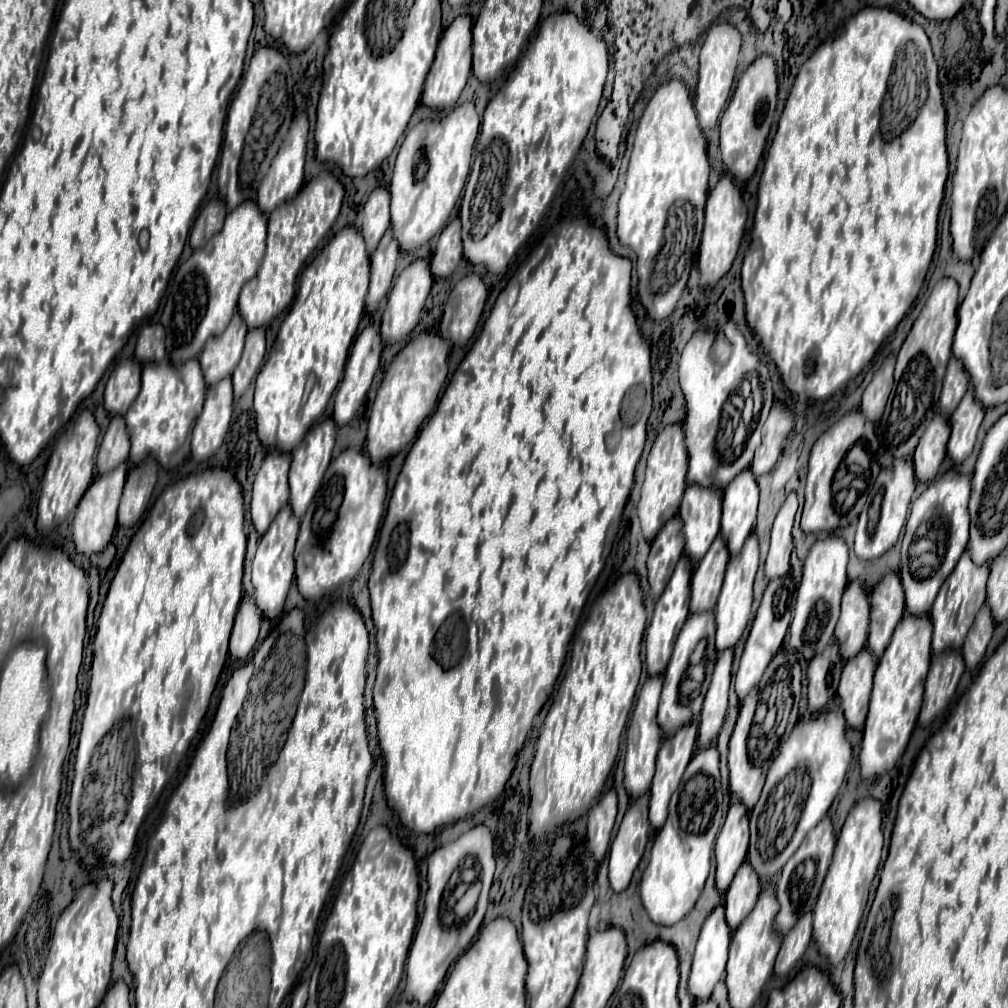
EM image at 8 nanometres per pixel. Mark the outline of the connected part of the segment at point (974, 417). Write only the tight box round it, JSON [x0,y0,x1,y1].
[948,390,984,464]

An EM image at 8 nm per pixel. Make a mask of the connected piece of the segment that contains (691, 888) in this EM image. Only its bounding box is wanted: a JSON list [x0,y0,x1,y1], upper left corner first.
[640,798,722,924]

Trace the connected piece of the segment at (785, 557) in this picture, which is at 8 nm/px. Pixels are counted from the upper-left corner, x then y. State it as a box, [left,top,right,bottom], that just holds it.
[766,492,798,578]

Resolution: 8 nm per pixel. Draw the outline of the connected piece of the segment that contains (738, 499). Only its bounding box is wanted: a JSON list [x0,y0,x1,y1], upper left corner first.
[722,470,758,554]

